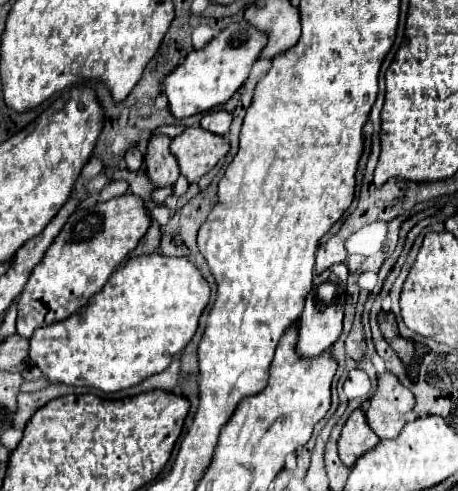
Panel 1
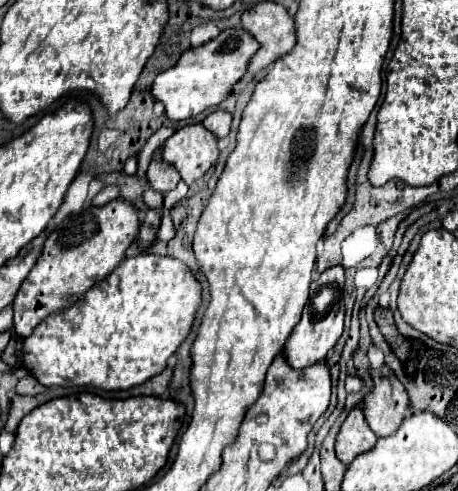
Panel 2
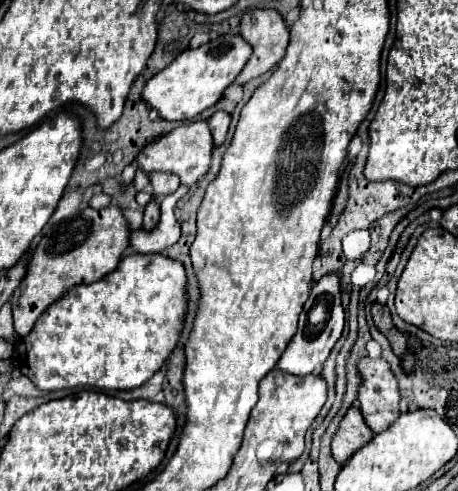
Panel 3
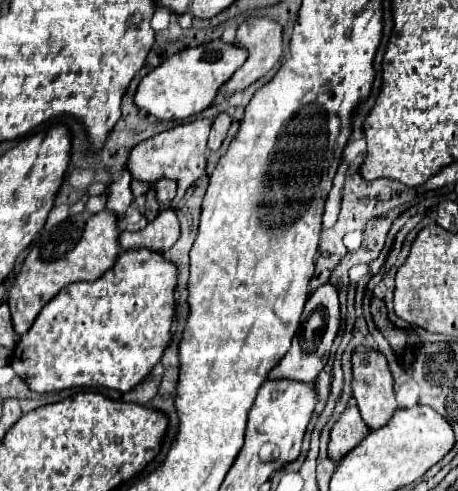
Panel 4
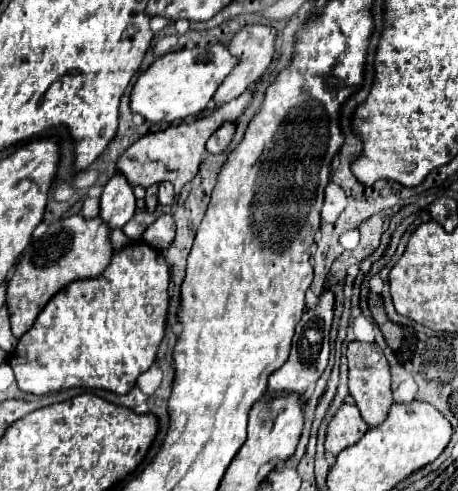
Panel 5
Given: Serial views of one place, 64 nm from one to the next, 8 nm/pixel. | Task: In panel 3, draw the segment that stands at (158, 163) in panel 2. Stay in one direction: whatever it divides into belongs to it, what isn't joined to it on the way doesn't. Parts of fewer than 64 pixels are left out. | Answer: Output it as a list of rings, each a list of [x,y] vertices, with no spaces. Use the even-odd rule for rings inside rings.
[[[152,172],[148,176],[150,176],[152,192],[156,198],[164,198],[166,194],[174,192],[180,186],[178,176],[172,176],[172,172]]]

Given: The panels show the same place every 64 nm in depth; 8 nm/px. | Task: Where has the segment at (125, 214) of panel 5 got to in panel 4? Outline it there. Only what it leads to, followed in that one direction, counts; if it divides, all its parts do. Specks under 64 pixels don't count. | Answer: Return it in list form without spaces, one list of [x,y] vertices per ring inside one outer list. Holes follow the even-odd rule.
[[[124,170],[122,176],[120,176],[120,180],[112,182],[106,188],[106,198],[108,198],[106,208],[112,210],[112,212],[116,212],[118,218],[124,216],[124,210],[130,206],[130,202],[134,198],[132,192],[130,192],[130,182],[132,182],[132,176],[130,176],[128,170]]]

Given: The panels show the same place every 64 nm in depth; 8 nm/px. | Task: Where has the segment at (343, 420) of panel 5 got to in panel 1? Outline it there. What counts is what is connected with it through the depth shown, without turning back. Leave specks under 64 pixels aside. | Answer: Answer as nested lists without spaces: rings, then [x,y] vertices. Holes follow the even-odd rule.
[[[354,410],[350,414],[350,418],[346,420],[346,424],[342,428],[342,434],[340,434],[340,440],[338,440],[340,460],[350,468],[352,464],[356,464],[356,460],[364,452],[374,448],[378,442],[380,442],[380,438],[368,426],[364,412]]]

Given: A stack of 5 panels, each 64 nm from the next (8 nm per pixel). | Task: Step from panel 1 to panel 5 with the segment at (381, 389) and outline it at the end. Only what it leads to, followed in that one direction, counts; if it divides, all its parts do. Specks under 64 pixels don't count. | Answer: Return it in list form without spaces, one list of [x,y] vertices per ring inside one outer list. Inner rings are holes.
[[[352,342],[348,344],[348,366],[350,366],[350,396],[356,400],[356,406],[368,426],[376,426],[384,422],[384,416],[388,416],[388,408],[394,404],[392,390],[390,390],[390,370],[388,362],[384,358],[384,352],[378,344],[366,344],[366,342]]]

